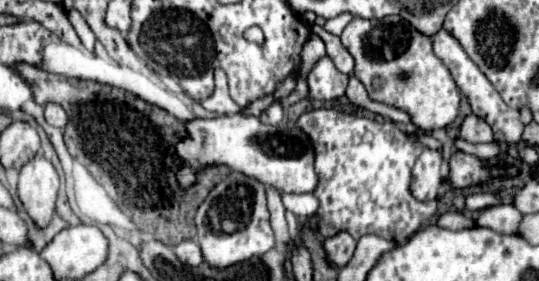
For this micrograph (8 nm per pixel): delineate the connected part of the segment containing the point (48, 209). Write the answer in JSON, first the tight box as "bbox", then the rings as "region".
{"bbox":[18,156,60,228],"region":[[[36,156],[20,168],[18,196],[24,210],[36,222],[38,228],[46,228],[50,224],[58,188],[60,188],[58,172],[46,158]]]}

